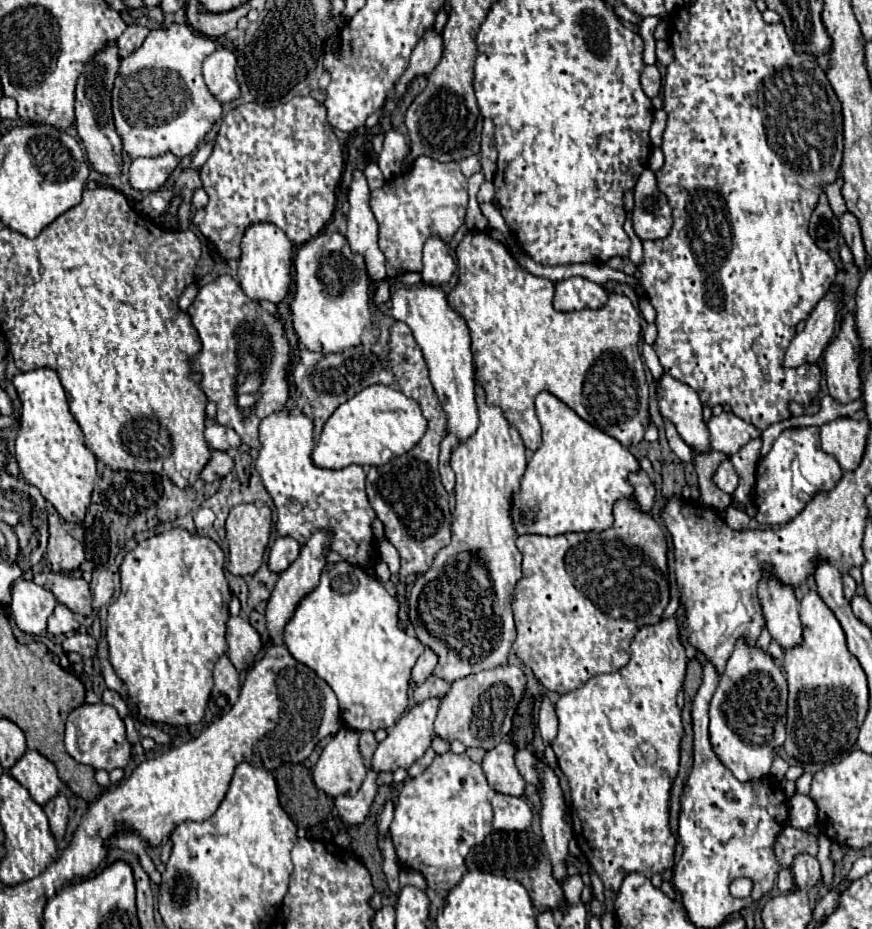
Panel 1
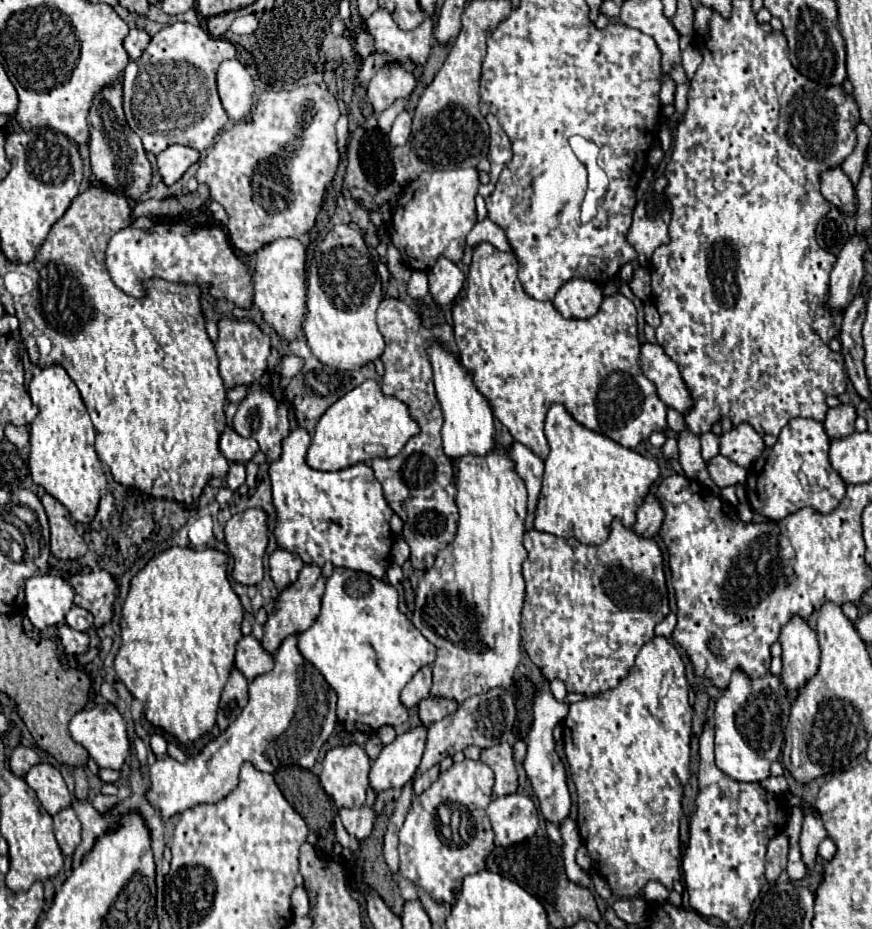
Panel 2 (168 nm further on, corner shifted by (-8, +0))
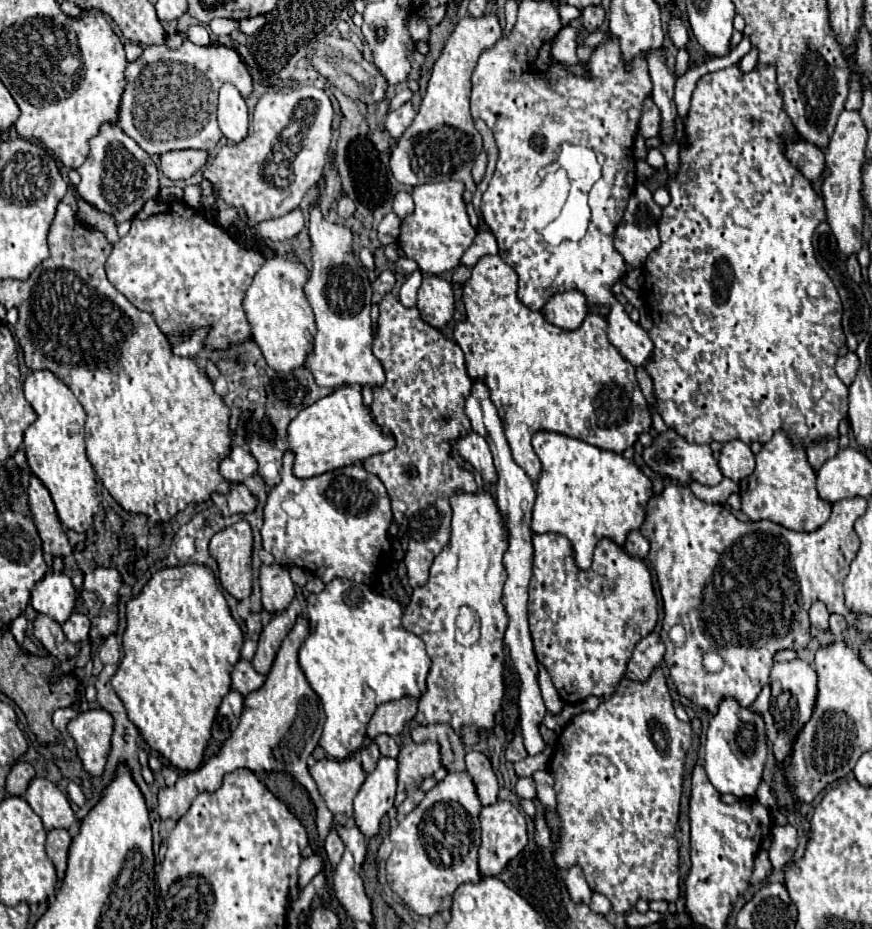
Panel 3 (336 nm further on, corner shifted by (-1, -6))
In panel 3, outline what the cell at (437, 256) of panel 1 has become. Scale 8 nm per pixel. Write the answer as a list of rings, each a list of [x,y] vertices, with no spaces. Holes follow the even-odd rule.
[[[424,275],[418,289],[418,309],[428,325],[442,329],[454,315],[452,283],[438,275]]]

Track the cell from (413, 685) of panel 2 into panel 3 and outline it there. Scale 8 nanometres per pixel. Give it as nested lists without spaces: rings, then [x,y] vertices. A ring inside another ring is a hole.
[[[402,697],[398,701],[388,701],[376,709],[376,713],[370,719],[368,725],[368,737],[374,739],[380,733],[398,735],[406,721],[410,721],[416,715],[416,705],[412,697]]]

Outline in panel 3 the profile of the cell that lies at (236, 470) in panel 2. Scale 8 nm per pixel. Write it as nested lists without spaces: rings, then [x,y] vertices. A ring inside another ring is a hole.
[[[232,483],[226,499],[228,499],[228,511],[230,513],[250,513],[256,505],[256,499],[252,497],[252,493],[242,483]]]

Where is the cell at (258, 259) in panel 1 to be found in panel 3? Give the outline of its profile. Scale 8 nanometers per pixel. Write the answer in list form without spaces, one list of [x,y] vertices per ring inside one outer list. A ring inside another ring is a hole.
[[[296,253],[274,255],[264,261],[262,269],[256,273],[252,285],[244,297],[244,311],[252,327],[252,337],[264,353],[266,363],[272,369],[288,373],[298,365],[304,365],[306,353],[314,339],[314,317],[312,309],[304,297],[304,283],[308,269],[298,259]]]

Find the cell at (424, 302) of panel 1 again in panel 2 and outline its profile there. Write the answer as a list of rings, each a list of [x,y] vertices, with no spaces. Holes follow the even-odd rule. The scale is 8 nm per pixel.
[[[441,345],[429,347],[429,359],[433,365],[435,389],[437,389],[437,397],[439,397],[439,403],[443,409],[443,419],[445,419],[443,429],[441,429],[445,455],[449,455],[451,459],[459,459],[469,453],[475,453],[475,445],[479,447],[477,455],[487,453],[485,445],[491,445],[491,451],[493,451],[495,449],[493,413],[489,409],[489,403],[485,401],[485,397],[477,391],[471,373],[461,365],[461,361],[455,355],[445,351]]]

